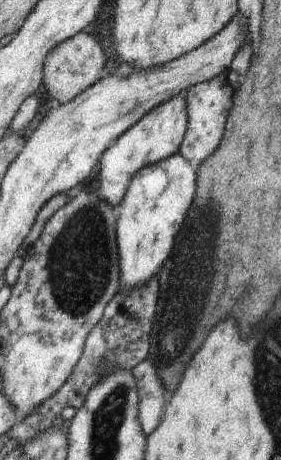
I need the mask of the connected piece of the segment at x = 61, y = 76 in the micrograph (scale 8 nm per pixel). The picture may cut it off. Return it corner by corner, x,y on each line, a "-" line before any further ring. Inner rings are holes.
81,30
73,37
59,42
56,48
50,51
44,61
42,83
56,103
67,103
95,84
99,78
99,71
103,69
106,61
99,43
91,34

